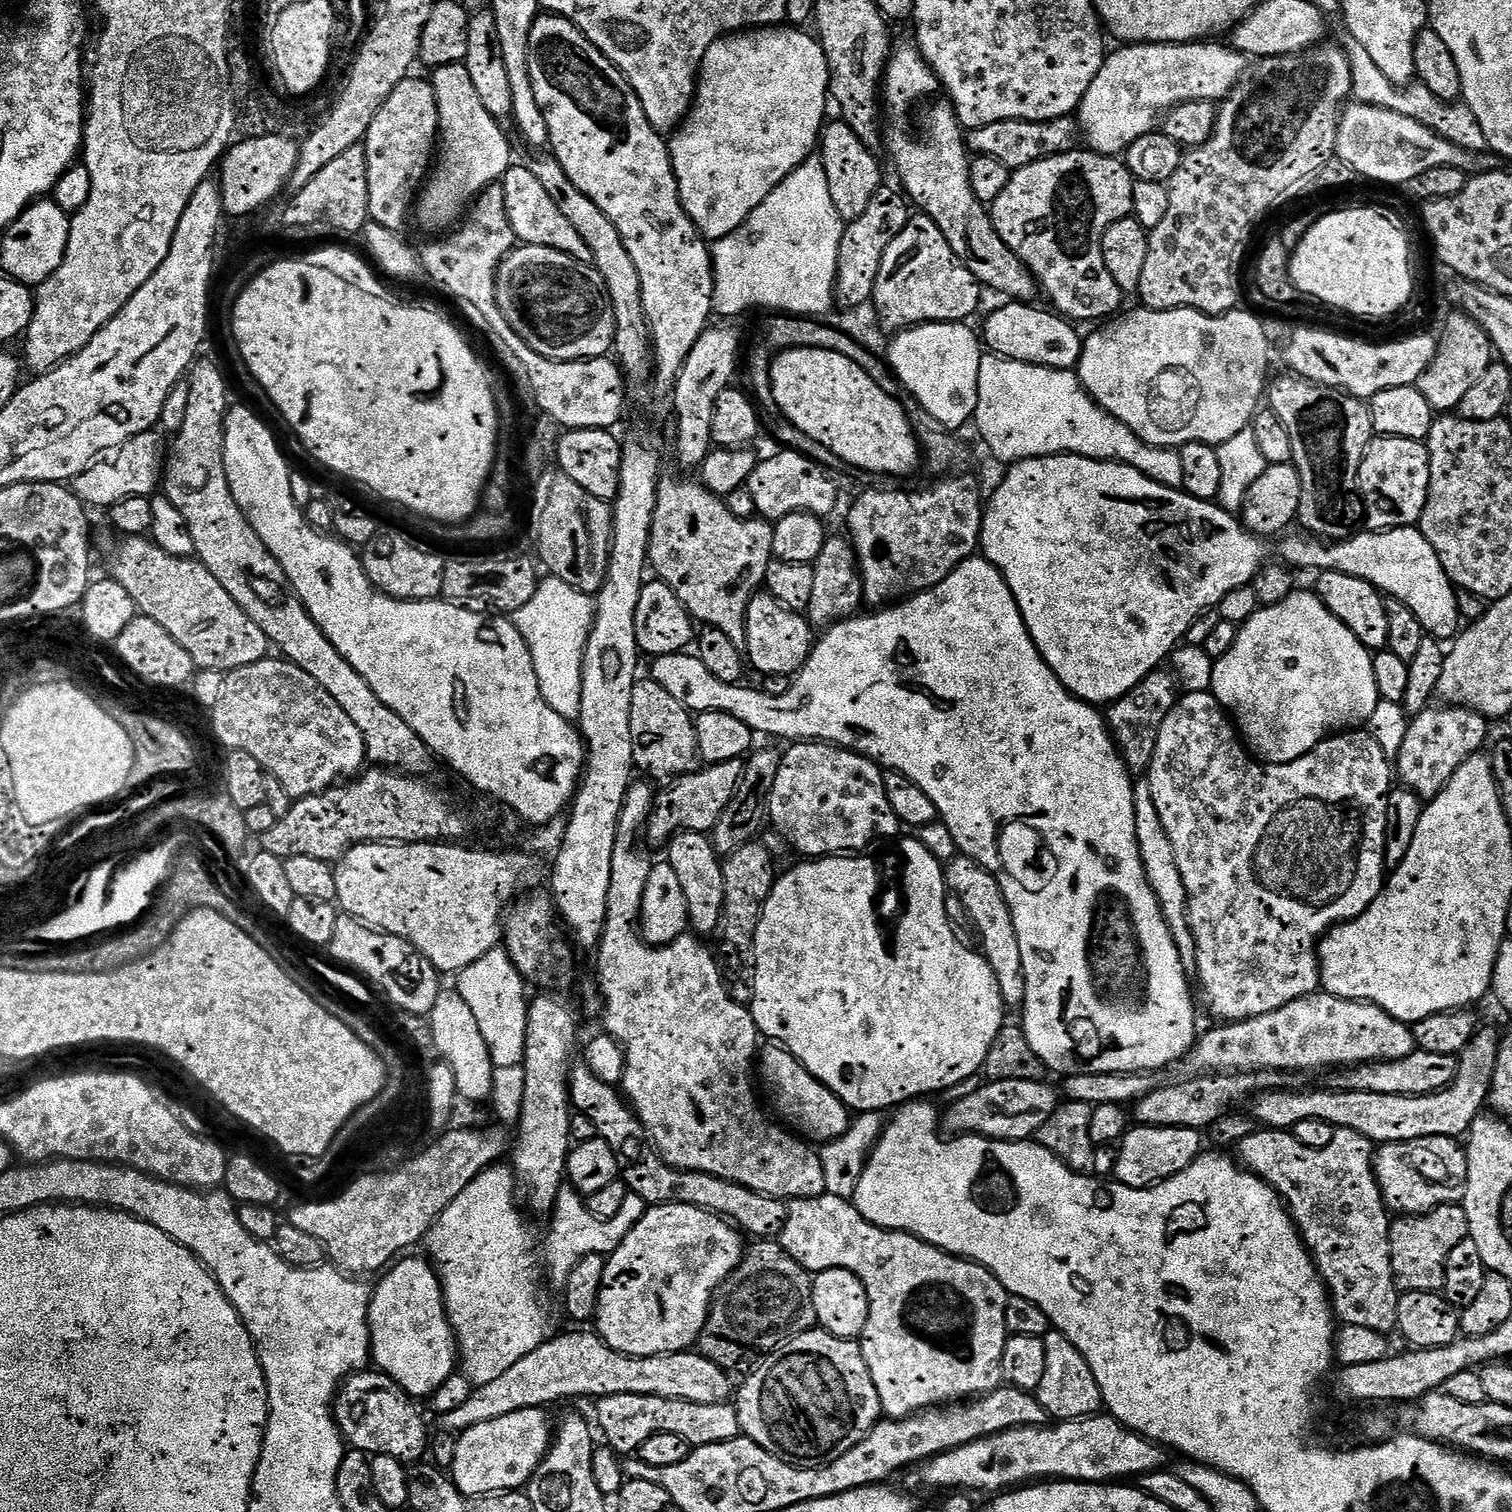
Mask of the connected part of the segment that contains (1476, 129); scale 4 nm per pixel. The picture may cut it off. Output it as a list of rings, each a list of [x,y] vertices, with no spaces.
[[[1347,30],[1341,31],[1340,38],[1336,40],[1337,45],[1344,50],[1348,56],[1351,66],[1351,97],[1360,104],[1374,105],[1382,109],[1394,110],[1395,113],[1404,114],[1408,118],[1414,118],[1428,129],[1433,129],[1439,136],[1454,142],[1459,148],[1468,149],[1471,152],[1483,152],[1487,147],[1485,135],[1478,118],[1463,102],[1444,101],[1431,94],[1421,82],[1414,80],[1407,85],[1392,83],[1386,78],[1386,74],[1378,69],[1371,61],[1370,54],[1364,49],[1362,42],[1354,38]]]

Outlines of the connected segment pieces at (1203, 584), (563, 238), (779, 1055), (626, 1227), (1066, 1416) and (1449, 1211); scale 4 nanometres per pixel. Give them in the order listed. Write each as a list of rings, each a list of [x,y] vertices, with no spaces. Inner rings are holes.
[[[1061,454],[1058,456],[1035,456],[1029,460],[1018,460],[1011,465],[1012,468],[1004,476],[1004,481],[997,486],[992,492],[992,497],[987,497],[986,507],[984,508],[984,525],[980,528],[980,548],[982,549],[983,559],[990,561],[998,571],[1002,574],[1002,578],[1010,586],[1010,590],[1014,594],[1014,598],[1018,602],[1018,610],[1022,614],[1022,618],[1028,627],[1028,633],[1034,643],[1036,649],[1042,654],[1042,658],[1050,666],[1050,670],[1054,670],[1054,674],[1073,696],[1077,696],[1079,700],[1084,700],[1093,706],[1111,706],[1114,701],[1120,700],[1130,690],[1134,690],[1134,686],[1138,686],[1138,682],[1142,682],[1149,674],[1157,671],[1161,667],[1160,664],[1169,659],[1172,653],[1176,651],[1178,645],[1187,637],[1190,626],[1194,626],[1194,622],[1204,612],[1213,611],[1221,602],[1222,598],[1226,598],[1226,594],[1230,594],[1230,590],[1238,590],[1242,586],[1251,584],[1255,578],[1255,574],[1266,563],[1264,557],[1265,541],[1261,537],[1255,536],[1252,532],[1245,529],[1243,523],[1239,519],[1236,520],[1231,511],[1220,507],[1219,503],[1210,500],[1199,500],[1193,496],[1189,496],[1187,492],[1179,488],[1167,488],[1158,482],[1154,482],[1146,474],[1142,474],[1138,470],[1134,470],[1134,466],[1129,464],[1119,464],[1117,460],[1091,460],[1085,456],[1069,456]]]
[[[511,166],[505,170],[502,187],[506,202],[506,218],[510,218],[510,226],[521,245],[546,246],[550,250],[570,254],[570,258],[583,264],[592,264],[590,246],[586,246],[586,242],[582,242],[582,234],[578,234],[578,230],[574,230],[570,222],[566,222],[562,210],[558,210],[558,205],[552,201],[550,194],[546,194],[546,190],[538,183],[538,178],[534,178],[528,167]]]
[[[775,1042],[767,1046],[769,1048],[761,1047],[758,1052],[758,1080],[762,1088],[764,1083],[777,1114],[781,1116],[779,1119],[812,1142],[827,1142],[846,1134],[850,1125],[850,1109],[821,1080],[814,1078],[798,1058],[791,1056],[787,1048],[781,1048]]]
[[[562,1187],[556,1199],[556,1207],[550,1212],[552,1225],[544,1236],[544,1264],[548,1267],[549,1278],[556,1286],[562,1286],[568,1281],[568,1275],[572,1273],[574,1266],[578,1266],[578,1262],[586,1258],[586,1254],[602,1254],[607,1257],[623,1242],[626,1234],[630,1234],[630,1230],[644,1216],[645,1211],[644,1200],[629,1194],[622,1210],[614,1214],[614,1218],[594,1218],[585,1197],[571,1187]]]
[[[1055,1330],[1044,1335],[1044,1345],[1046,1374],[1042,1378],[1042,1386],[1038,1386],[1034,1395],[1045,1413],[1056,1422],[1087,1420],[1089,1416],[1097,1415],[1104,1408],[1102,1390],[1098,1386],[1098,1378],[1094,1378],[1094,1370],[1090,1370],[1090,1362],[1082,1358],[1078,1346]]]
[[[1443,1204],[1433,1212],[1418,1216],[1404,1214],[1393,1219],[1388,1229],[1388,1241],[1397,1292],[1443,1293],[1446,1282],[1446,1258],[1450,1258],[1458,1242],[1466,1239],[1469,1239],[1468,1219],[1466,1210],[1460,1204]]]

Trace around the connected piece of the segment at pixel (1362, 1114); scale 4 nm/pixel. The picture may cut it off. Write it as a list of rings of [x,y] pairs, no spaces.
[[[1481,1027],[1472,1037],[1472,1043],[1464,1047],[1458,1059],[1460,1066],[1454,1082],[1434,1094],[1425,1096],[1387,1096],[1369,1092],[1288,1092],[1273,1090],[1261,1092],[1251,1101],[1252,1116],[1257,1125],[1277,1130],[1291,1130],[1305,1118],[1322,1118],[1335,1128],[1358,1130],[1373,1145],[1397,1144],[1431,1136],[1460,1138],[1471,1129],[1477,1116],[1485,1111],[1488,1093],[1492,1091],[1496,1055],[1501,1037],[1492,1028]]]

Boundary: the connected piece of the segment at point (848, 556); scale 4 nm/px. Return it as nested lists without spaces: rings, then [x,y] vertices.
[[[829,535],[825,545],[822,546],[822,552],[818,554],[815,563],[812,564],[812,569],[814,570],[814,587],[806,615],[813,629],[830,629],[835,624],[841,624],[843,620],[851,620],[853,616],[861,611],[864,604],[864,579],[860,573],[860,563],[856,557],[856,547],[847,535]]]

